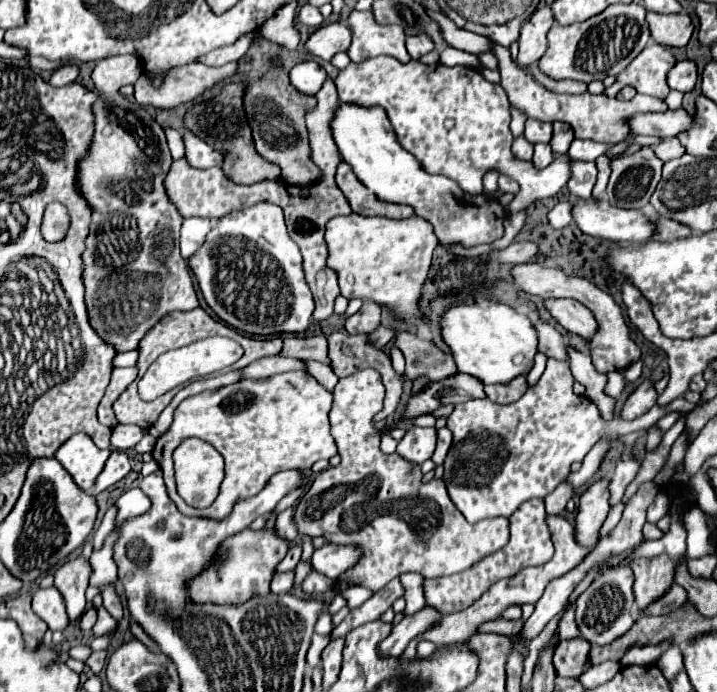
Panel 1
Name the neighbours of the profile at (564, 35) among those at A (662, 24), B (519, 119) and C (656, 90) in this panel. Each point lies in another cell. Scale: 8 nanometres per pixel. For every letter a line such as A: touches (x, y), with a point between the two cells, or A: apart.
A: touches (648, 25)
B: apart
C: touches (634, 58)

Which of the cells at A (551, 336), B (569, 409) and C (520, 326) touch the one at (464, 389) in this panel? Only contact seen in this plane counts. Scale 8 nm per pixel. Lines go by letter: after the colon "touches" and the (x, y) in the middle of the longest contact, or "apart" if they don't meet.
A: apart
B: touches (470, 400)
C: touches (472, 376)

